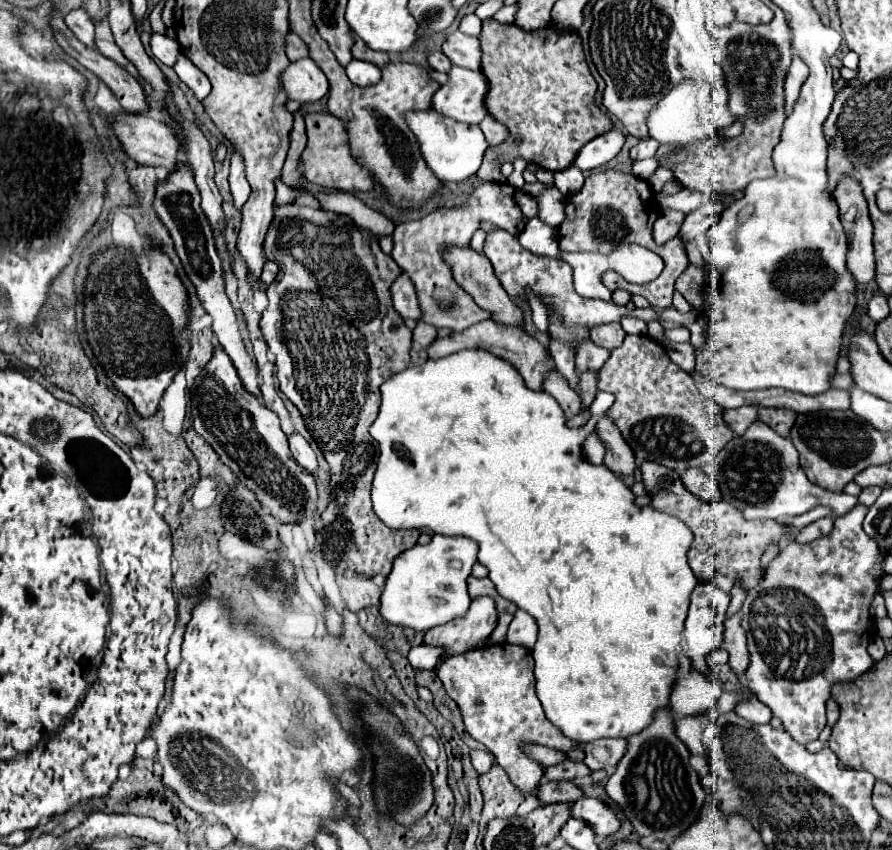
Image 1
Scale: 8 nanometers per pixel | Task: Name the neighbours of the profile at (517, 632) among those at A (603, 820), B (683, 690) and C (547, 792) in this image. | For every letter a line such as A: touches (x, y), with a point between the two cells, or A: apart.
A: apart
B: apart
C: apart

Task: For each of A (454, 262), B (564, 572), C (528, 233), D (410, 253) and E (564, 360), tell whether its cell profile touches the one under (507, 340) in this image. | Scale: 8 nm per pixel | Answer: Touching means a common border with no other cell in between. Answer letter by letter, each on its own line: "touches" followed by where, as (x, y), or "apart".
A: touches (505, 323)
B: touches (496, 356)
C: apart
D: touches (472, 325)
E: touches (553, 360)

